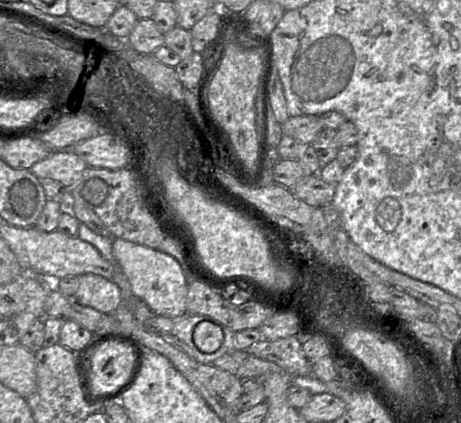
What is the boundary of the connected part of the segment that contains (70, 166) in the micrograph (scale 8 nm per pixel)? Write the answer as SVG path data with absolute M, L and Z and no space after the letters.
M57 150L30 170L38 179L53 179L69 189L80 180L86 168L86 162L73 150Z

